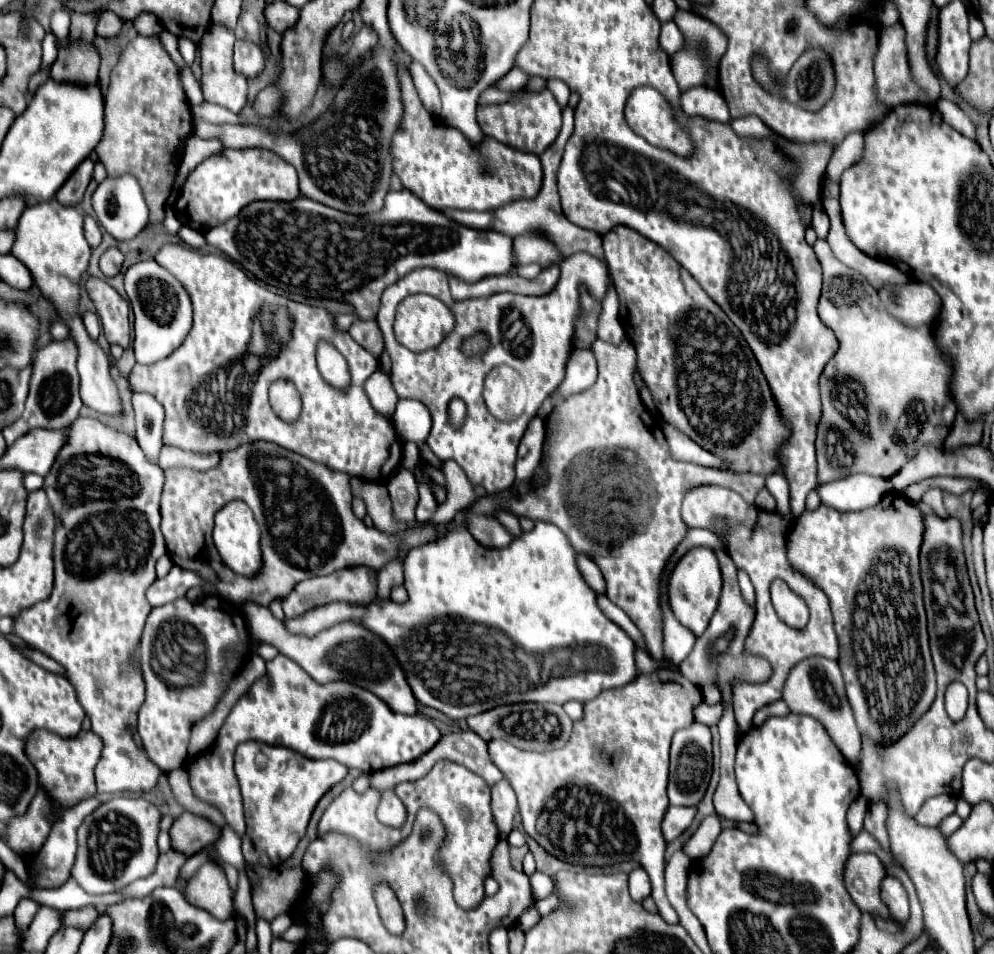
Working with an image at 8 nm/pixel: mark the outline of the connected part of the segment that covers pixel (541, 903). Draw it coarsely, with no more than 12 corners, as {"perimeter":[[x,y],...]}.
{"perimeter":[[557,890],[543,900],[535,902],[535,908],[541,916],[559,908]]}

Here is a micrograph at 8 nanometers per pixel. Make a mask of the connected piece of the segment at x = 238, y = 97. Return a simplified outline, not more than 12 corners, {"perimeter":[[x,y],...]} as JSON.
{"perimeter":[[209,24],[199,42],[207,102],[239,112],[247,78],[235,72],[235,32]]}

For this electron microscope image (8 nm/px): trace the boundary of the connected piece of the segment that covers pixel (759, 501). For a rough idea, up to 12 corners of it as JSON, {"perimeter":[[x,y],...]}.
{"perimeter":[[767,488],[757,494],[755,506],[767,512],[775,510],[775,498]]}

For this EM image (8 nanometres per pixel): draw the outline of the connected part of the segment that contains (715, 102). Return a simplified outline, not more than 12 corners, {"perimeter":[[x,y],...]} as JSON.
{"perimeter":[[691,88],[681,108],[691,116],[729,122],[729,106],[715,88]]}

